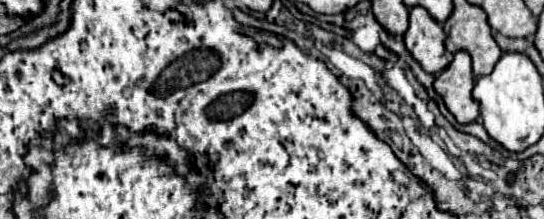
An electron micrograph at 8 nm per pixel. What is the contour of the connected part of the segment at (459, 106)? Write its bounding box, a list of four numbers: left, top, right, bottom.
[434,51,480,125]

